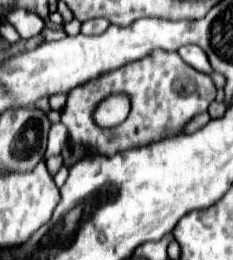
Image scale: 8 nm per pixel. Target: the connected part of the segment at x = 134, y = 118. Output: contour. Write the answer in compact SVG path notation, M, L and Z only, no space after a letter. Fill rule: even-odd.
M155 51L153 55L141 61L133 61L121 69L115 69L113 73L107 73L101 79L97 77L97 81L89 81L71 89L67 105L61 111L61 121L67 125L69 137L75 143L89 145L89 153L113 155L137 145L161 141L167 135L177 135L193 115L207 111L213 99L215 85L209 75L189 67L175 51ZM115 93L125 93L131 99L131 113L121 125L103 129L95 123L93 111L103 99Z

